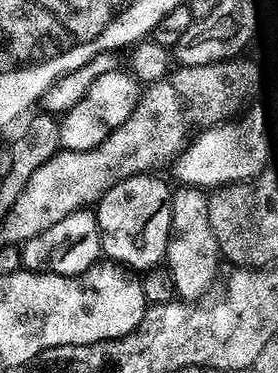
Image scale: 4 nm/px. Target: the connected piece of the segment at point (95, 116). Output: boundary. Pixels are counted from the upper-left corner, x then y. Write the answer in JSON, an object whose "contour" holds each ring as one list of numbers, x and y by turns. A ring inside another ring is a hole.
{"contour":[[117,69,102,73,102,77,98,77,98,81,90,85,90,89,86,89,86,97,82,97,82,101,78,101,78,105,74,105,74,109,70,109,59,120,58,139,63,150,94,149,94,145,106,141,106,137,114,133,114,129,118,129,118,125,122,125,126,117,130,117,142,90,141,84,133,76,132,79,124,69]]}

